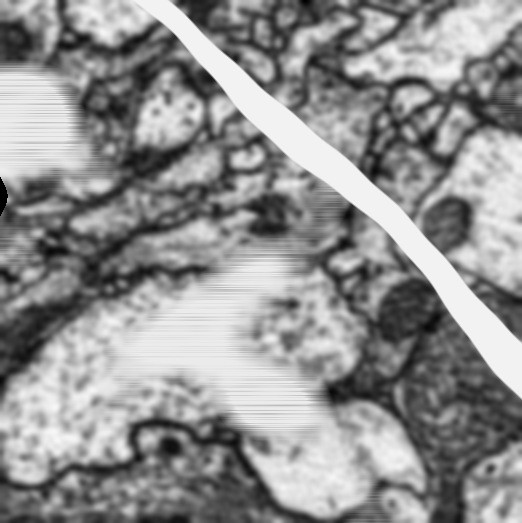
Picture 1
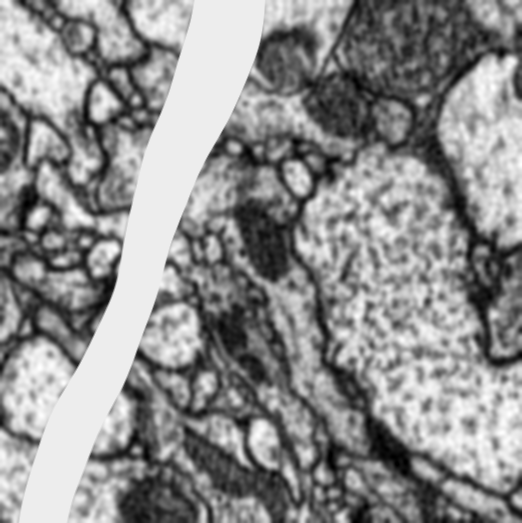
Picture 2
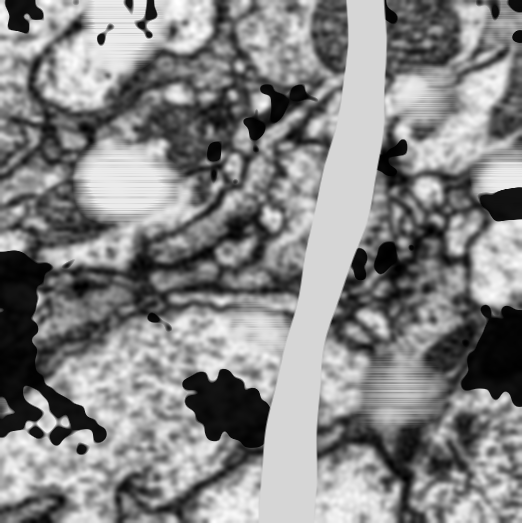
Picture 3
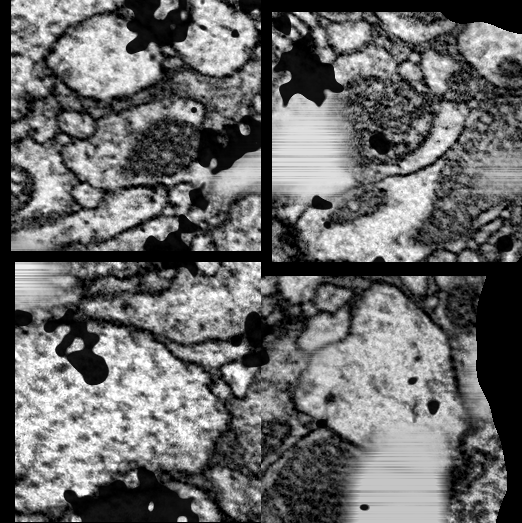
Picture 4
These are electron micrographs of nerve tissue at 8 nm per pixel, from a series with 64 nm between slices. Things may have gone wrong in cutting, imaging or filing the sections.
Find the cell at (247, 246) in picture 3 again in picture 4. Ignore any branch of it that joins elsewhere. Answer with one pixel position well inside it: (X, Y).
(150, 282)

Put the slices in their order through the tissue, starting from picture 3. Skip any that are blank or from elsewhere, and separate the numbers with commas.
3, 4, 1, 2

